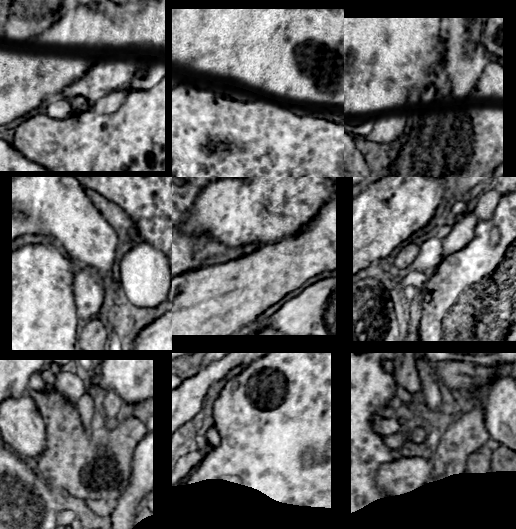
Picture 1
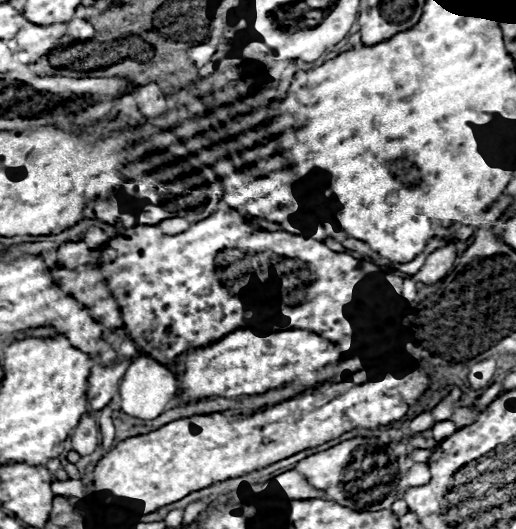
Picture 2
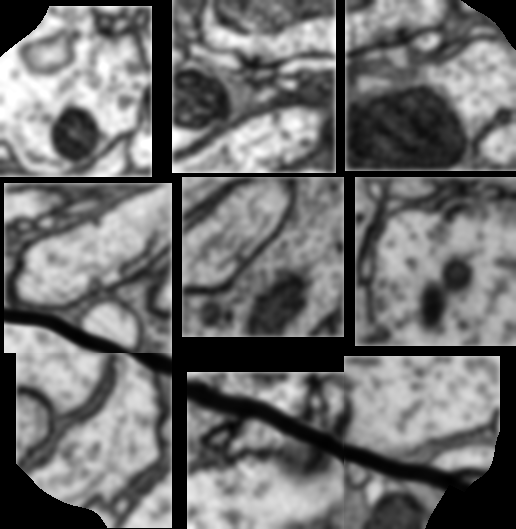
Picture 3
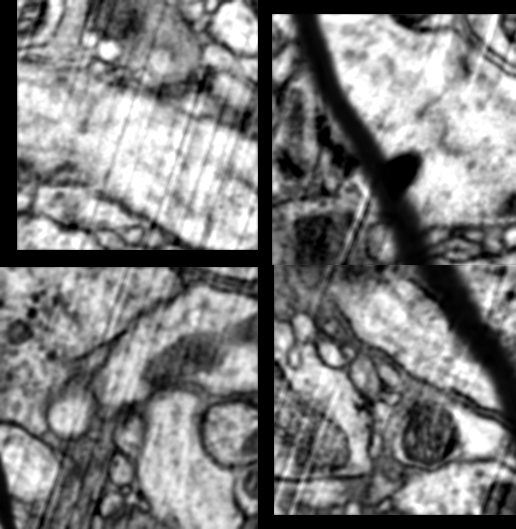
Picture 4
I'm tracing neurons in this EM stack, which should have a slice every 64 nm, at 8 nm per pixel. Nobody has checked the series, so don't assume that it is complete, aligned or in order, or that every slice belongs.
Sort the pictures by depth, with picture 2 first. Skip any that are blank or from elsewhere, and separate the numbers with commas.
2, 3, 1, 4

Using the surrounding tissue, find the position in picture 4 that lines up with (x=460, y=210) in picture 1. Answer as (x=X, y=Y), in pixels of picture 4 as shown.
(x=332, y=328)

